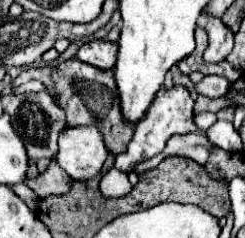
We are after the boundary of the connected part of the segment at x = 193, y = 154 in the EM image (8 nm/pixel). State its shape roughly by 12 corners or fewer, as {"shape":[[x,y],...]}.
{"shape":[[202,133],[174,135],[162,153],[136,165],[136,173],[180,155],[204,165],[214,145]]}

